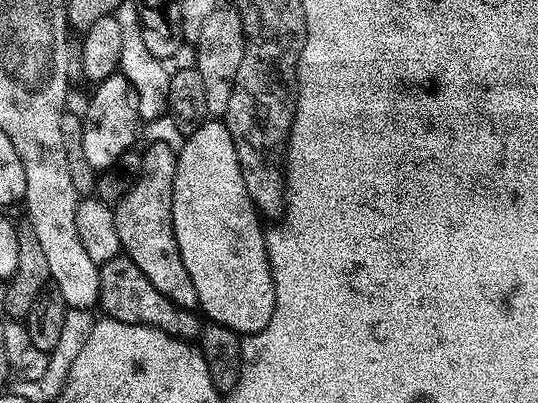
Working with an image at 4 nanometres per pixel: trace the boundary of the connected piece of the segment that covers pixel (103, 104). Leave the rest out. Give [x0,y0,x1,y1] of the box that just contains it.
[82,72,142,171]

